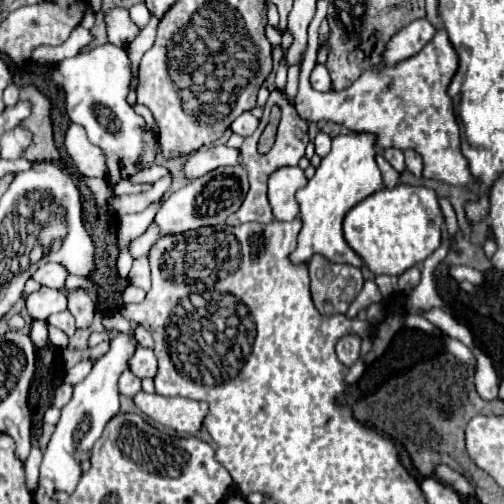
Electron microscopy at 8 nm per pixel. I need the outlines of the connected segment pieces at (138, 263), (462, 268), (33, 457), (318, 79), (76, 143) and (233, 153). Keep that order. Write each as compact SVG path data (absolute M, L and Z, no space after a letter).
M142 257L142 259L134 261L134 267L130 269L128 281L130 281L130 285L142 287L144 291L150 289L150 265L148 265L148 257Z
M465 265L452 266L449 270L449 275L457 282L466 280L474 283L474 285L482 285L482 281L484 281L484 277L482 277L480 271Z
M32 447L30 455L28 455L28 459L26 459L26 483L28 483L28 489L30 489L30 491L36 489L40 463L42 463L42 451L36 449L36 447Z
M316 65L312 75L310 75L310 83L316 91L330 91L332 89L332 79L330 79L330 73L326 71L324 65Z
M72 123L66 131L66 151L72 157L76 169L86 177L100 177L104 179L108 175L108 169L104 169L104 153L92 145L84 133L82 125Z
M216 145L208 149L198 149L188 155L184 163L184 177L188 181L206 175L208 171L222 167L222 165L236 165L238 163L238 149L230 149L226 145Z

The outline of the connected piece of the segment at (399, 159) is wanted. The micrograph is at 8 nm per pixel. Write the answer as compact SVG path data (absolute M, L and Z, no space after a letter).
M386 149L382 155L384 155L384 159L386 159L398 173L404 173L404 171L406 171L404 153L402 153L400 149Z

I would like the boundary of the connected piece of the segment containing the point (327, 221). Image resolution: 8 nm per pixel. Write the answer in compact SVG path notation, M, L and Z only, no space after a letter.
M348 133L332 139L332 151L322 159L316 175L296 193L302 215L302 231L298 235L298 247L290 255L294 263L310 261L314 253L322 253L336 263L348 263L362 267L362 259L344 241L342 223L344 215L368 195L384 187L380 167L376 163L376 135L374 133Z

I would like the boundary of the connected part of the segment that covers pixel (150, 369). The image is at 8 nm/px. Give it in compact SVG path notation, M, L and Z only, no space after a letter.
M136 343L136 353L130 357L130 371L144 379L144 377L154 377L156 375L156 357L154 351L148 347L142 347Z

